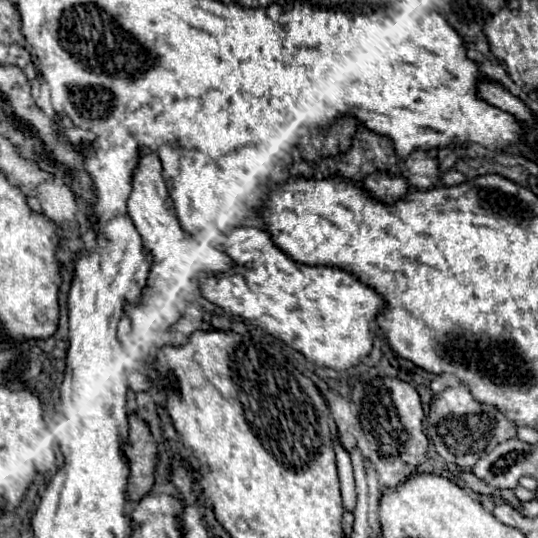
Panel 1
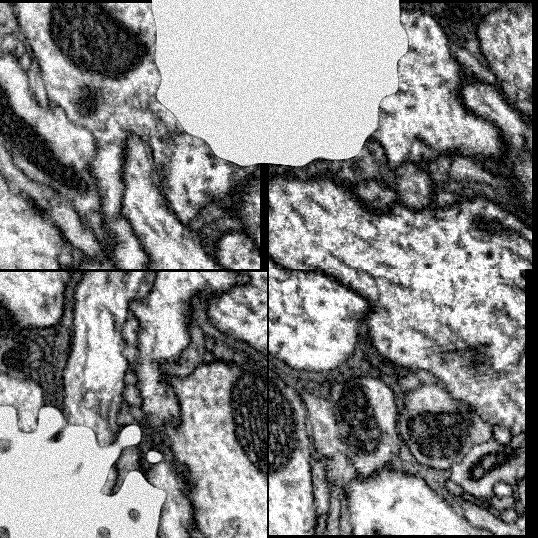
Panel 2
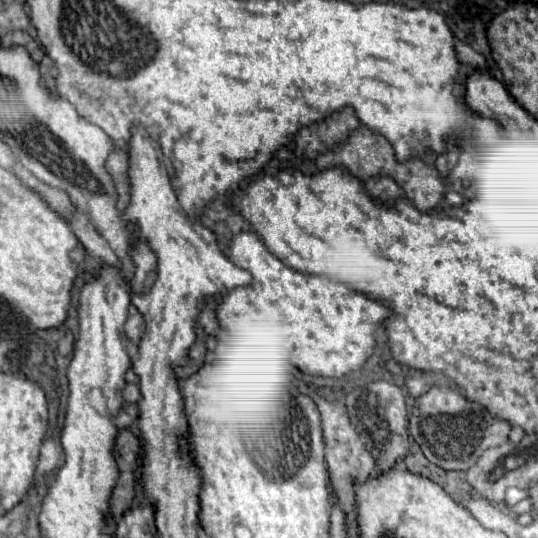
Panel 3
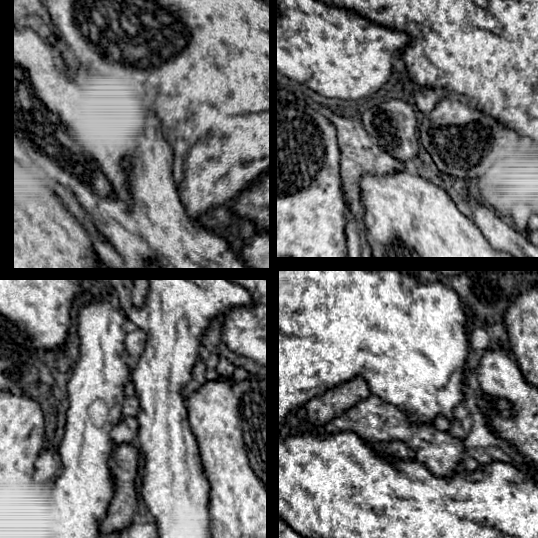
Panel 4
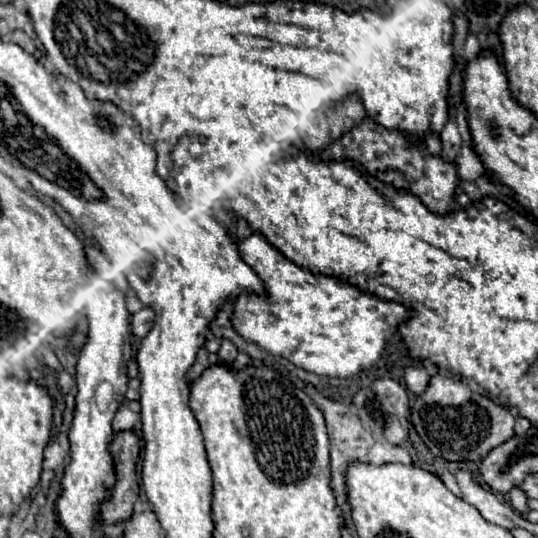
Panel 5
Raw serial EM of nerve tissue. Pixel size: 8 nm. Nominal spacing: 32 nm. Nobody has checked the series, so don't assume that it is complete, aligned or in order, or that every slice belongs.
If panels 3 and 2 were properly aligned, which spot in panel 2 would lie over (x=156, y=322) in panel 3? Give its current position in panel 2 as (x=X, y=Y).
(x=153, y=325)

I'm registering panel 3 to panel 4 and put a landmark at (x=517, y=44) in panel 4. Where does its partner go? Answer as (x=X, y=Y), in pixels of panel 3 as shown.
(x=508, y=328)

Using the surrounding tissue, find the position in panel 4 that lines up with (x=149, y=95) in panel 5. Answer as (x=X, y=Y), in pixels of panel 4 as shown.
(x=179, y=84)

